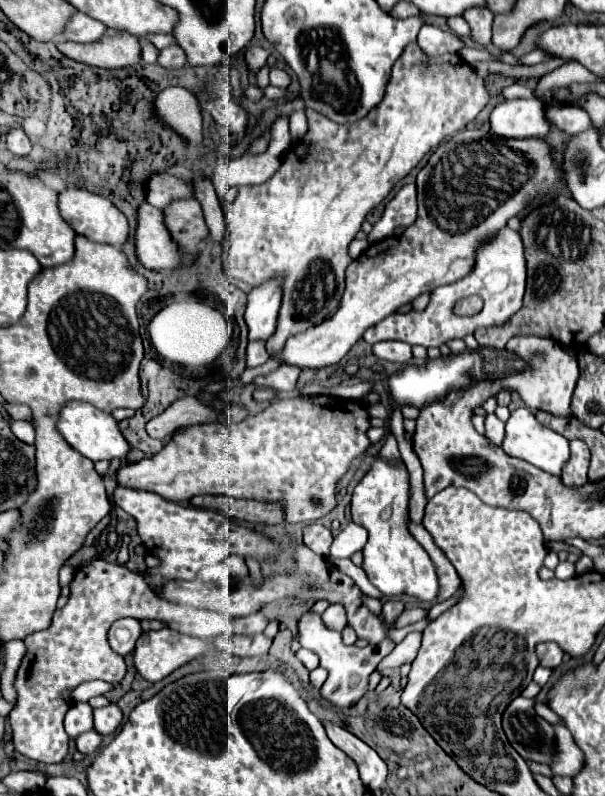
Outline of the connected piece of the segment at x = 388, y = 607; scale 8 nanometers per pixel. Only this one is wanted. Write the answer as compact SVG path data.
M386 600L384 602L382 616L384 616L384 622L386 622L388 628L394 628L394 622L402 614L402 610L404 610L404 604L402 602L396 602L396 600Z

